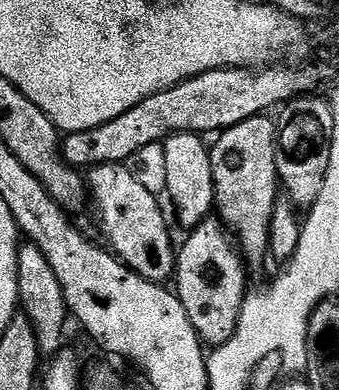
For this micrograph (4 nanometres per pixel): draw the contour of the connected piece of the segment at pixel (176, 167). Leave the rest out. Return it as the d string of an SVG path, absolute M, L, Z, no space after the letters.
M179 132L163 143L164 184L176 210L176 218L185 231L191 232L213 213L216 205L212 151L201 135Z

